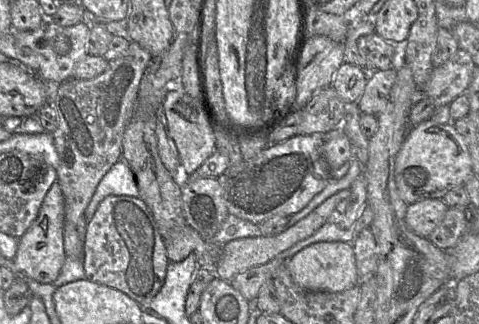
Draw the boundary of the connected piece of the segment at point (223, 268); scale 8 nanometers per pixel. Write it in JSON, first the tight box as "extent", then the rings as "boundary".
{"extent":[216,189,349,280],"boundary":[[[349,189],[337,191],[307,217],[293,225],[289,225],[283,232],[277,235],[243,237],[228,242],[223,246],[221,257],[216,265],[216,276],[224,280],[231,280],[239,273],[271,261],[281,252],[289,249],[297,242],[313,235],[318,229],[328,222],[329,217],[336,210],[335,207],[340,201],[347,200],[348,204],[349,196]]]}

